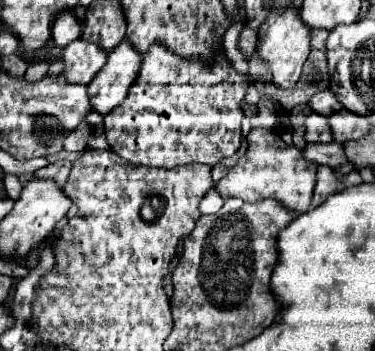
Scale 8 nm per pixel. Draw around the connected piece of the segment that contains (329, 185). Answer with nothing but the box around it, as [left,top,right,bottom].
[310,166,338,210]

